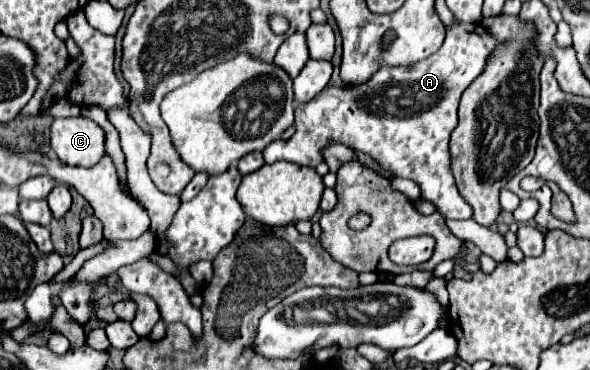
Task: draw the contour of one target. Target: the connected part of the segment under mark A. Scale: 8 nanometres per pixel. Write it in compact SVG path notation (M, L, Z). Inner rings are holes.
M455 20L447 26L445 42L437 54L413 66L381 68L361 86L327 86L311 102L299 104L295 110L295 134L289 140L273 140L273 144L263 150L265 162L273 164L277 160L287 160L315 168L323 162L321 148L327 142L343 142L371 154L383 170L415 180L421 186L423 198L437 204L437 210L445 218L471 218L473 208L459 194L449 168L447 142L457 126L461 92L481 74L495 44L497 42L493 42L481 24Z

